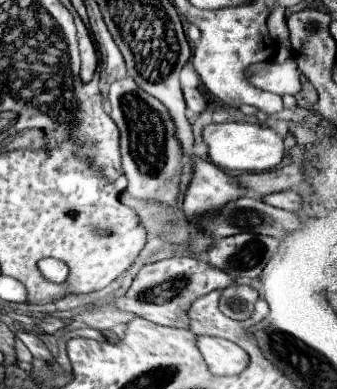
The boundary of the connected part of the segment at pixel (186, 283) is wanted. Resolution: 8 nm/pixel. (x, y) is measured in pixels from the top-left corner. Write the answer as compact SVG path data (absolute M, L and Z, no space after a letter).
M174 256L144 266L134 278L126 296L116 300L116 306L156 324L182 326L178 324L178 316L184 314L194 300L204 294L210 294L212 290L224 290L232 284L234 278L230 278L230 274L226 274L224 270L214 270L214 266L208 266L208 262L202 262L194 256Z

